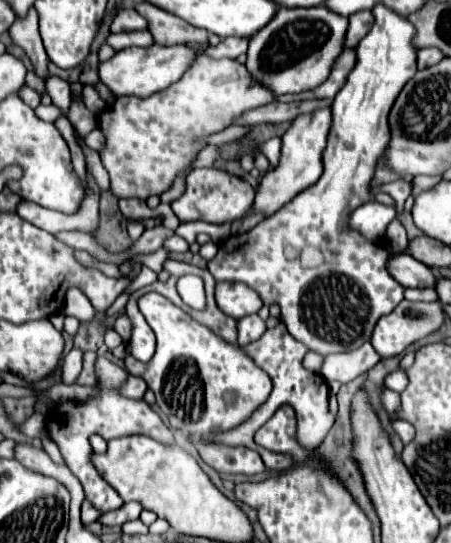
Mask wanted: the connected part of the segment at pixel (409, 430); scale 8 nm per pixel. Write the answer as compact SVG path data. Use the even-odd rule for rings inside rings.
M395 420L395 422L393 422L393 430L399 434L399 438L401 438L401 442L403 442L403 444L411 442L411 440L413 440L413 436L415 436L413 426L411 426L409 422L405 422L405 420Z

